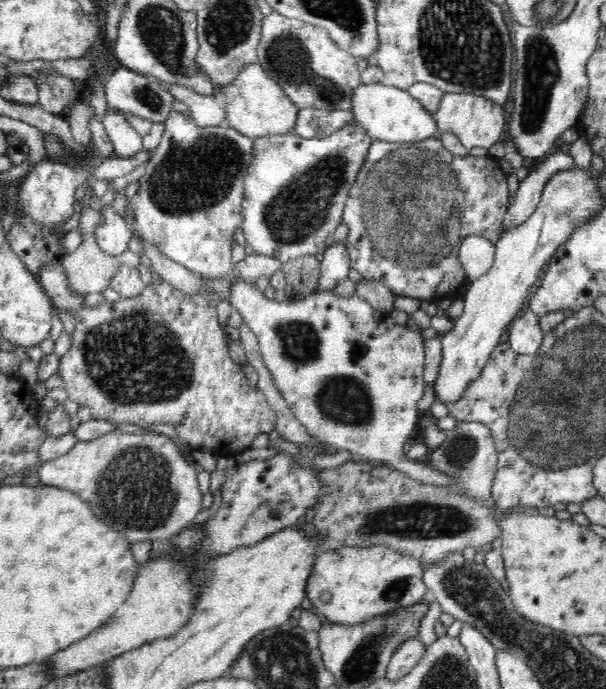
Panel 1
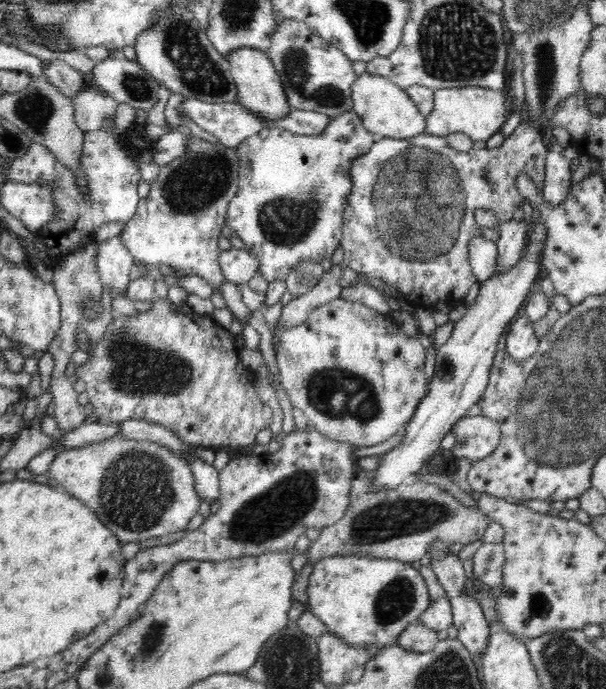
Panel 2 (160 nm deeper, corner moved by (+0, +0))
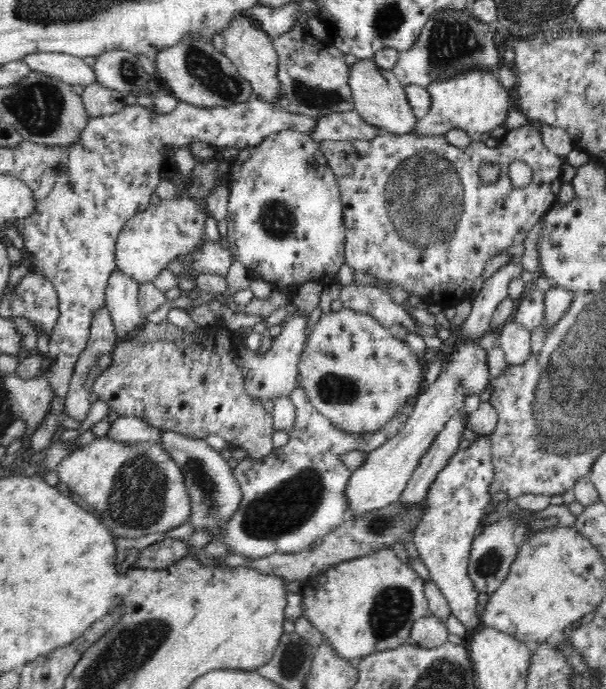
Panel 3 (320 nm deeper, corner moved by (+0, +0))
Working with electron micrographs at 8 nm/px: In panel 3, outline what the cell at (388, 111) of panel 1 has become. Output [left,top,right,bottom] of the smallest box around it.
[349,59,416,135]

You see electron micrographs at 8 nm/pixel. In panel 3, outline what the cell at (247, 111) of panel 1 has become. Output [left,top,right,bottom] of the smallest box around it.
[223,15,280,104]

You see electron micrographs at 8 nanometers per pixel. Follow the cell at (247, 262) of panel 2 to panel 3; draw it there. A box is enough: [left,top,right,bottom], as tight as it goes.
[188,239,235,277]

